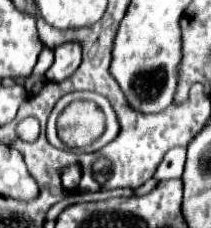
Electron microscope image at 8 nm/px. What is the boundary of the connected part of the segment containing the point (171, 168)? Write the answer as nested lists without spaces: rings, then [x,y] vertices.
[[[175,147],[171,151],[167,151],[167,155],[163,157],[157,173],[153,175],[155,181],[163,181],[163,179],[179,179],[183,175],[183,165],[185,165],[185,149],[183,147]]]

